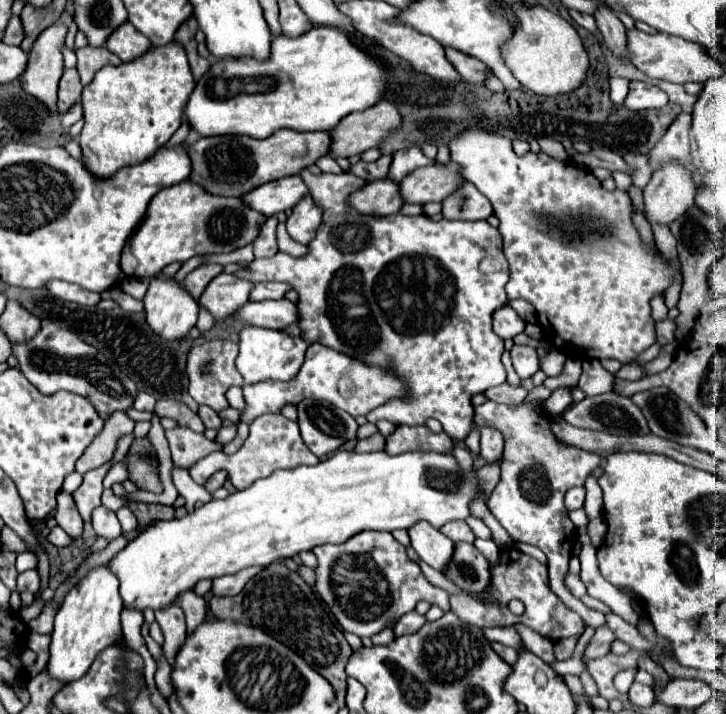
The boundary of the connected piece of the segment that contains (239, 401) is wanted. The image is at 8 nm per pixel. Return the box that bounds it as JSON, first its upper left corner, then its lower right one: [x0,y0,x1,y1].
[226,386,244,410]

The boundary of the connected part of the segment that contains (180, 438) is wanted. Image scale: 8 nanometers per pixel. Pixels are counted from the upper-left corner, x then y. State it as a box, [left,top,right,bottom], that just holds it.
[166,426,222,468]

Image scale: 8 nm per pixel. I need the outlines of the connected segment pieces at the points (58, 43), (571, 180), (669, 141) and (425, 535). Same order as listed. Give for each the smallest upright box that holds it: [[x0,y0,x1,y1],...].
[[20,24,66,106],[450,120,678,364],[650,112,692,170],[410,522,454,572]]

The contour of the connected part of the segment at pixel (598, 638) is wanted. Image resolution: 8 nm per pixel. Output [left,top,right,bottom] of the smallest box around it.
[584,626,614,658]

